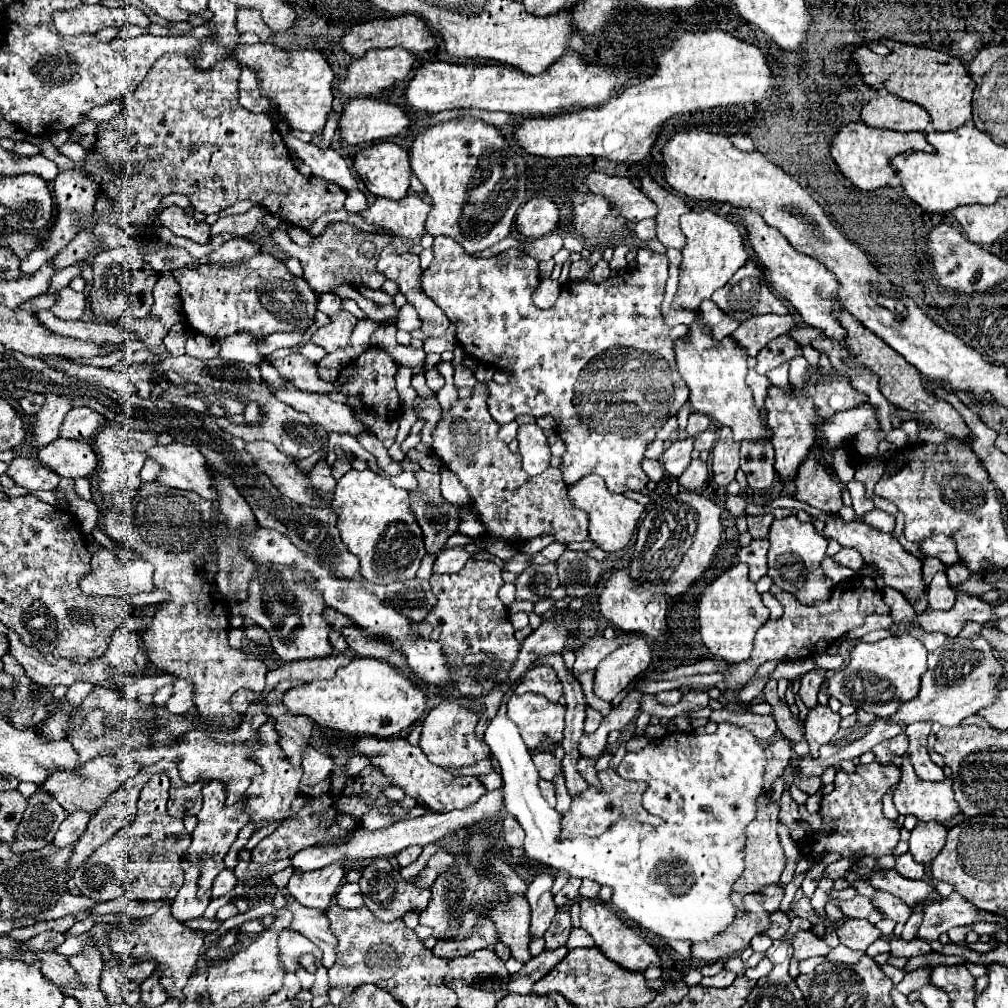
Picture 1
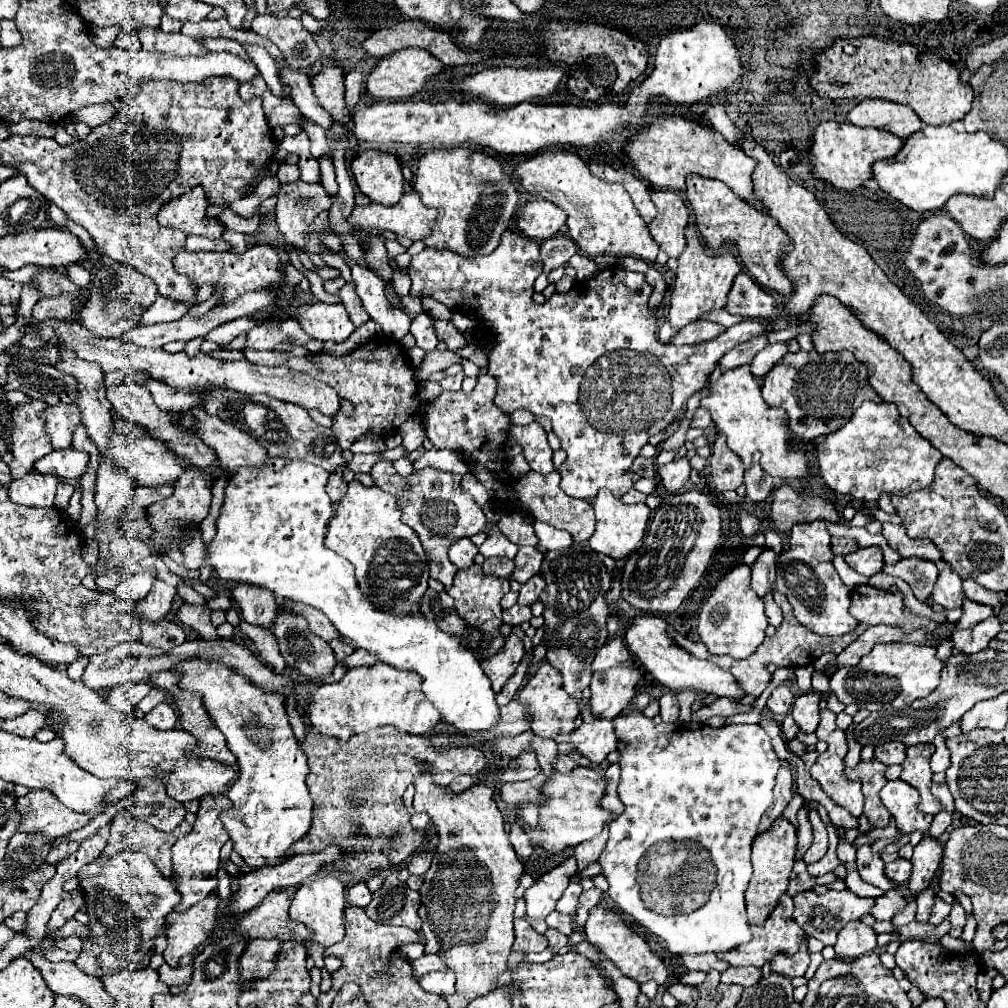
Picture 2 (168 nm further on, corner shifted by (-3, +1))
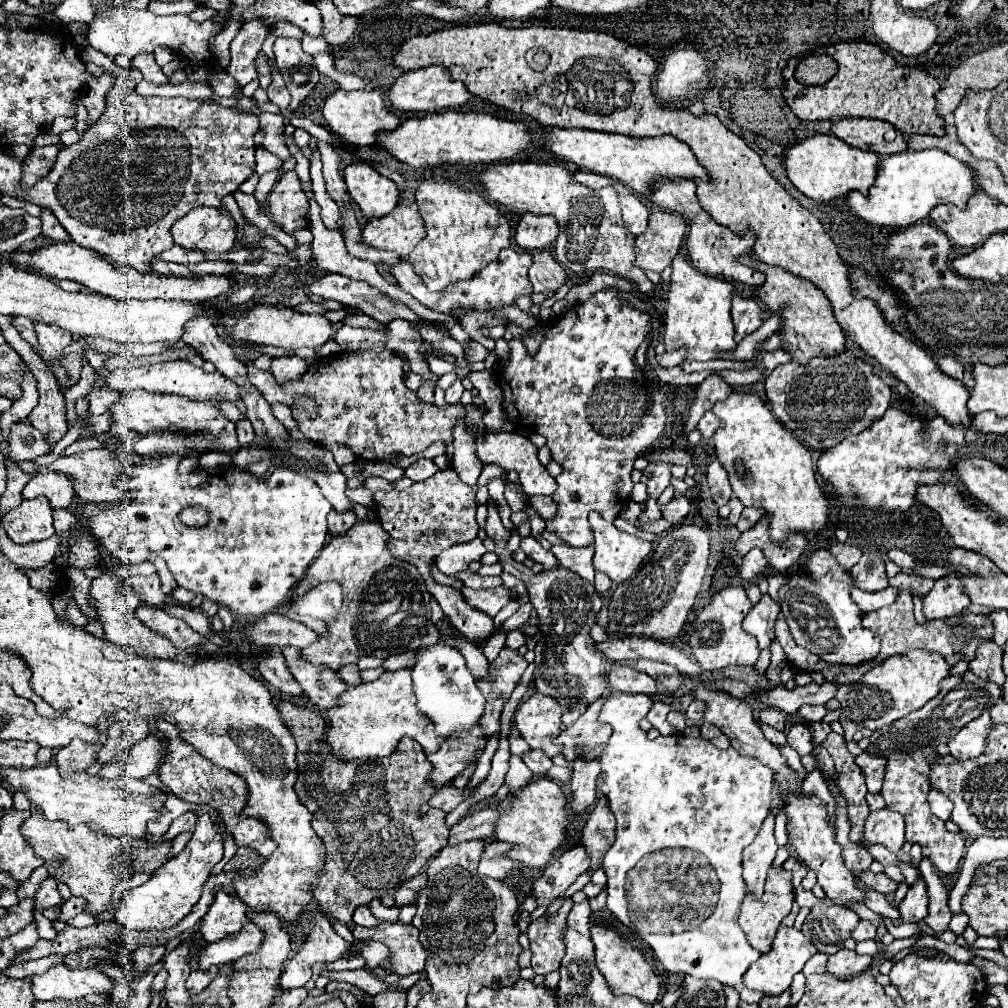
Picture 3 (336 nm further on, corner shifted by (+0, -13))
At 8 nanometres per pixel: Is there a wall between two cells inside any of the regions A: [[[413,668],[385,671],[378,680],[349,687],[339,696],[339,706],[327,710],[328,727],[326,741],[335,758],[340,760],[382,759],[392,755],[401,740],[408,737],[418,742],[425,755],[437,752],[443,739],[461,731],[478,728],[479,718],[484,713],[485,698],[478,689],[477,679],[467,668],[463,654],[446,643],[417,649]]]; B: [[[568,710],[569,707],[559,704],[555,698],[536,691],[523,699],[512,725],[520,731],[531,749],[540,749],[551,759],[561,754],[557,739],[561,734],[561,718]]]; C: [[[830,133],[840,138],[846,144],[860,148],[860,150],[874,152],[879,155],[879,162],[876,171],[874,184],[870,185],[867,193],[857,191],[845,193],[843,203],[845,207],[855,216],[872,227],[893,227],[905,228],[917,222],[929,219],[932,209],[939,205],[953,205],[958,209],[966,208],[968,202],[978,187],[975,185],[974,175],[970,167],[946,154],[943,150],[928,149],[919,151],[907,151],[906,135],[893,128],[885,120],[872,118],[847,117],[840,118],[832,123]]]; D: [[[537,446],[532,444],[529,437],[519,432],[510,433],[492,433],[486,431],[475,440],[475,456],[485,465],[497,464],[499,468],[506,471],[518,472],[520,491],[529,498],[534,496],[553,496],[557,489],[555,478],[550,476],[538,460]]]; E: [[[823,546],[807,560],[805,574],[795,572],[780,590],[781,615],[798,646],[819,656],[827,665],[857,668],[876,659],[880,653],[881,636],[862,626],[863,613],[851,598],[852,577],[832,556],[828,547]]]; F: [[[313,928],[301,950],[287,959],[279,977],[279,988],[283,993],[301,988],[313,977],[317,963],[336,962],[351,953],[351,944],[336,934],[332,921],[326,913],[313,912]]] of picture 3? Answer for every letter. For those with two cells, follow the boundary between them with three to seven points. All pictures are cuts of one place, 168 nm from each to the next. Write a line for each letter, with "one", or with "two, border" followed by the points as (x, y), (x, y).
A: two, border (411, 669), (412, 688), (416, 699), (416, 706), (429, 717), (434, 730), (443, 738)
B: one
C: two, border (906, 151), (892, 154), (879, 157)
D: one
E: one
F: one

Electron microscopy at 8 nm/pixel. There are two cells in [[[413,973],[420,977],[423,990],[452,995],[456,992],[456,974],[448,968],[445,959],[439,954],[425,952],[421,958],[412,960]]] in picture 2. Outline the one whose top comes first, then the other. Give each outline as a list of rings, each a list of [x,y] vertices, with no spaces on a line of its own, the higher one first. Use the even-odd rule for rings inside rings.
[[[425,952],[421,958],[412,960],[410,964],[413,965],[413,973],[417,977],[424,976],[424,974],[428,974],[428,972],[446,970],[446,968],[448,968],[443,957],[439,954],[432,954],[428,952]]]
[[[450,968],[428,972],[420,977],[419,982],[423,990],[432,993],[452,995],[456,992],[456,974]]]

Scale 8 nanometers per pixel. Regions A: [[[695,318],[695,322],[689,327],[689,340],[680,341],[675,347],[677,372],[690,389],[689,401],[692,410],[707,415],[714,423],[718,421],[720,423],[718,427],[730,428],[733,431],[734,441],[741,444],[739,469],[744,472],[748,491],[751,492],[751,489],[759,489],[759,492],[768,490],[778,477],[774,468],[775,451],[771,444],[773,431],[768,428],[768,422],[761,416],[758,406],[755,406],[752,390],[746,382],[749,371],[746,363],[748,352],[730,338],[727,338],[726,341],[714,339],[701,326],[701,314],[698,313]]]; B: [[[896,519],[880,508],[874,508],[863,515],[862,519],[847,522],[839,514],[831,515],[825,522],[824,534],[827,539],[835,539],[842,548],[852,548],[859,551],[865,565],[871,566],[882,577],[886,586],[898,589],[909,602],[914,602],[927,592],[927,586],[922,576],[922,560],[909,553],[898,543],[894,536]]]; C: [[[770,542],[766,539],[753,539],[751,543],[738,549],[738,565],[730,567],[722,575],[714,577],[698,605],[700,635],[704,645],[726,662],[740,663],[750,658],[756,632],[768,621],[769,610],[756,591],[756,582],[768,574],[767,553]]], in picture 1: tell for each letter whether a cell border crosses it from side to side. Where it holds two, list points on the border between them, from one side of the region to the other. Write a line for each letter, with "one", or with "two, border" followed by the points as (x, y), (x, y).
A: two, border (770, 442), (768, 440), (746, 440), (740, 443)
B: two, border (862, 518), (872, 527), (893, 536)
C: two, border (738, 561), (743, 562), (748, 567), (747, 577), (755, 583)

